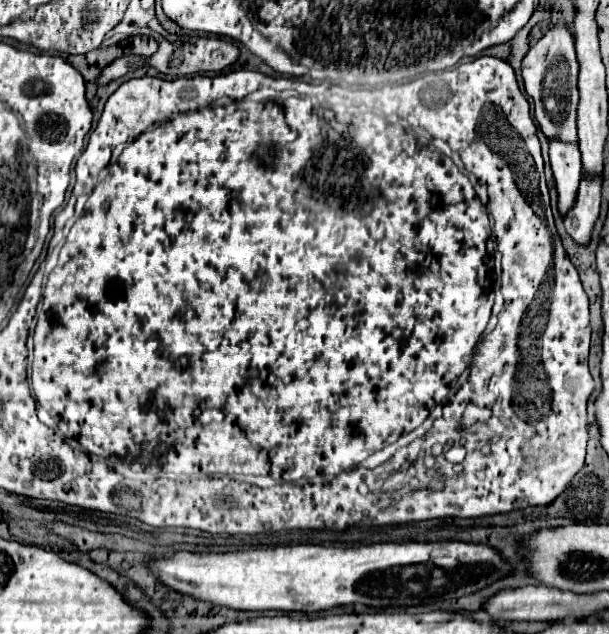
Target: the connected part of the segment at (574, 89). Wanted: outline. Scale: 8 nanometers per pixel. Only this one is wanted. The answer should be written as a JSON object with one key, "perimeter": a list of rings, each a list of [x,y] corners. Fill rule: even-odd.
{"perimeter":[[[550,26],[550,32],[532,46],[522,62],[522,78],[526,94],[534,100],[534,116],[548,140],[578,144],[578,60],[572,34],[566,26]]]}

